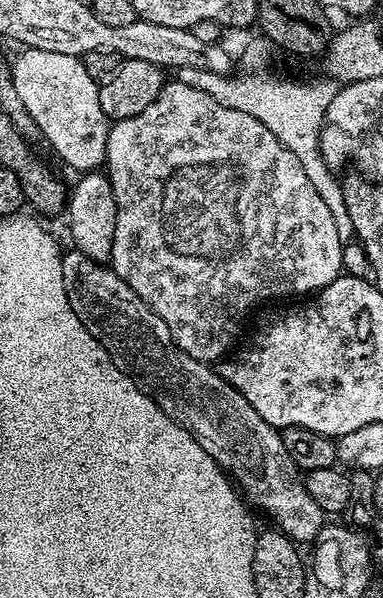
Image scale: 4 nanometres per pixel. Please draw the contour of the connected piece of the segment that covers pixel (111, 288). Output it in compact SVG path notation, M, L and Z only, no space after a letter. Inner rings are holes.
M67 249L63 251L61 277L65 297L71 311L77 313L77 321L106 349L117 369L127 374L137 389L150 397L174 423L184 427L217 466L229 473L238 490L275 522L272 524L278 530L299 545L315 540L325 526L325 514L306 491L304 476L293 457L285 453L282 434L258 416L253 405L220 378L214 366L182 351L173 341L169 325L108 264Z

